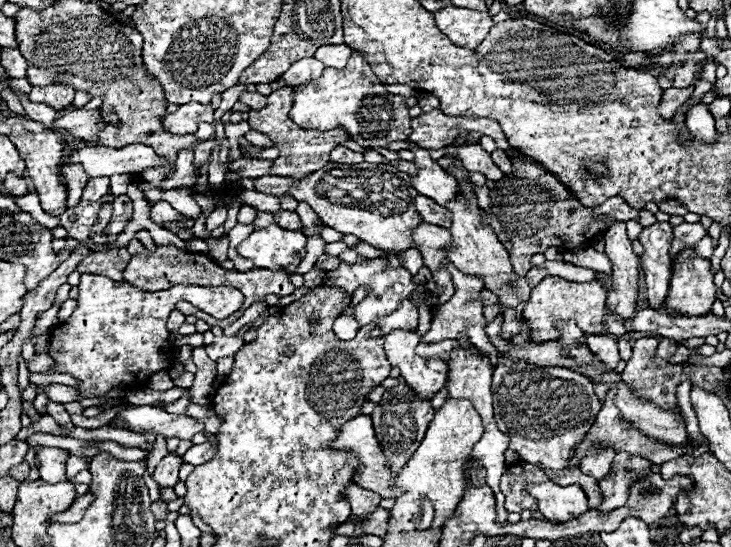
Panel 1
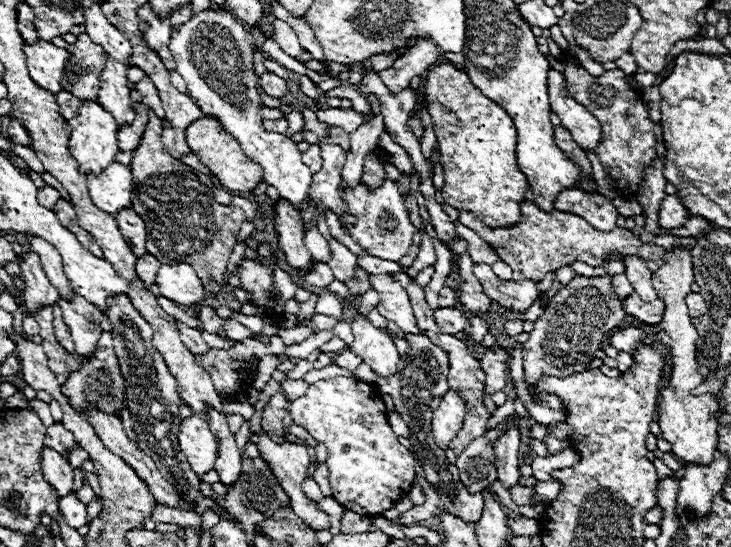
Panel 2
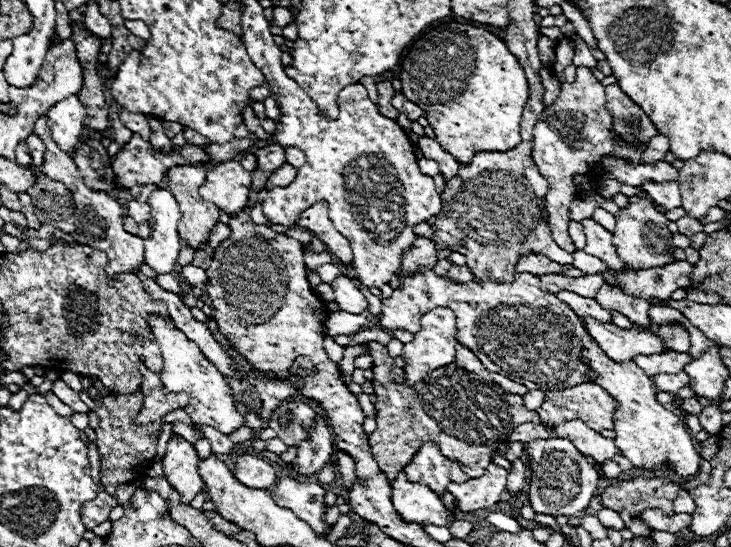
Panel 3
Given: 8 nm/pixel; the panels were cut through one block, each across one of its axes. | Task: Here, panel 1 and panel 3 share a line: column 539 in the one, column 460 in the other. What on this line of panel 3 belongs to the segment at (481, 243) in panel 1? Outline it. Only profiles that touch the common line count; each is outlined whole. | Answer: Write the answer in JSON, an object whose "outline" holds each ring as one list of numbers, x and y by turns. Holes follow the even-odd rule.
{"outline":[[452,266,452,268,448,270,446,278,448,278,450,282,470,282,470,278,474,278,474,276,470,274,470,270,468,270,466,266]]}

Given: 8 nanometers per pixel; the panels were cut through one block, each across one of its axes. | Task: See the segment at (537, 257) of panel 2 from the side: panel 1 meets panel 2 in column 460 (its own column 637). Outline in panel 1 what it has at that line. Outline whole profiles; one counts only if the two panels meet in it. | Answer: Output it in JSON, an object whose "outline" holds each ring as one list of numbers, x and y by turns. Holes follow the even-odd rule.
{"outline":[[510,158,514,170,506,174,502,182,496,182,490,188,490,212,482,210,482,220,496,232,498,240,506,246,510,262,518,276,526,276,532,268,532,256,544,254,550,246,560,248,560,252,584,250,590,246,596,236,606,232,610,222,640,222,640,210,628,206,622,198,608,198,596,208,584,208,570,198,566,186,546,172,538,164,530,164,522,158],[604,216,606,220,596,220]]}

